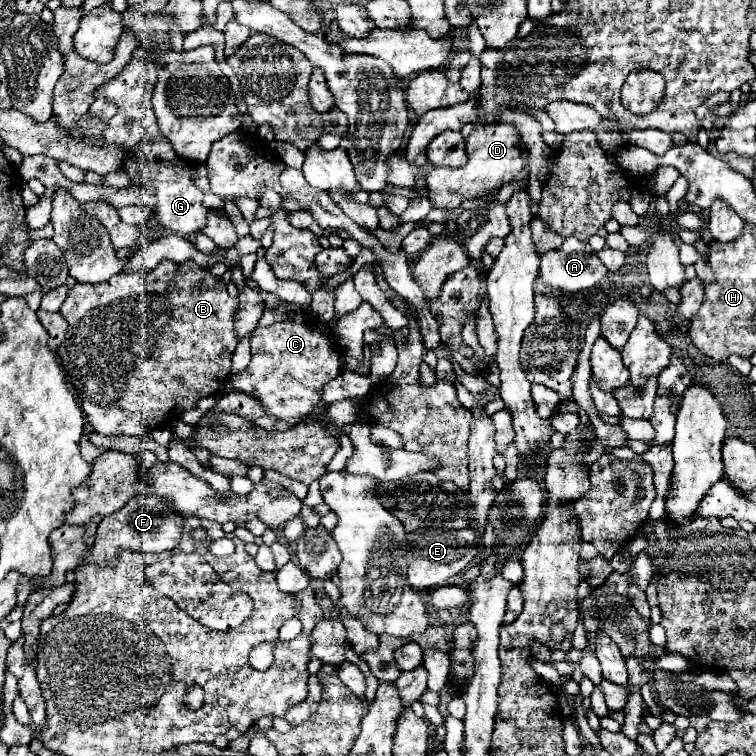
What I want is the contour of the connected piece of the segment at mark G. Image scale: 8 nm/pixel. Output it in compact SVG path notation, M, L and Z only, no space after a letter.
M176 162L176 164L156 163L151 174L151 182L149 182L150 190L154 190L154 196L158 200L156 216L158 216L160 226L166 230L172 230L178 236L188 236L188 234L200 232L206 224L206 214L208 214L208 208L202 206L204 194L192 184L190 170L192 170L192 166L184 164L184 162Z

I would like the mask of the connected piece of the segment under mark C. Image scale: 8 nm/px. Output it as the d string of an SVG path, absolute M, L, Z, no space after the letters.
M276 322L252 334L252 360L248 368L230 376L234 390L256 398L268 416L278 420L304 418L320 404L322 386L342 372L342 352L312 322Z

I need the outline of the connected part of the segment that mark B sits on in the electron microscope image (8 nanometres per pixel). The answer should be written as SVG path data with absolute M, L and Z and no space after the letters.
M198 268L198 270L174 270L174 272L164 272L154 276L154 272L136 272L136 274L116 274L110 280L102 282L102 284L76 284L62 308L60 314L66 318L68 322L68 332L66 332L66 340L58 350L62 368L66 372L66 382L72 390L72 394L76 396L76 402L80 404L82 412L86 414L88 422L92 424L94 432L98 432L100 436L142 436L148 434L150 430L158 428L158 426L170 426L172 420L176 416L180 416L180 412L194 408L196 402L204 396L214 396L224 392L228 374L230 374L230 366L232 366L232 354L234 348L238 344L238 334L234 330L236 324L236 310L238 310L238 296L230 296L222 278L210 274L210 270Z

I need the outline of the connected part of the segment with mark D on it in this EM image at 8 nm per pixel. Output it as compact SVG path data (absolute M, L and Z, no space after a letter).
M494 124L492 128L476 128L466 140L466 154L468 154L466 166L456 168L456 170L434 168L426 176L428 198L432 202L432 208L456 210L466 200L480 198L480 196L492 196L500 186L510 184L514 176L520 174L524 168L520 160L518 144L520 144L520 134L514 126Z

